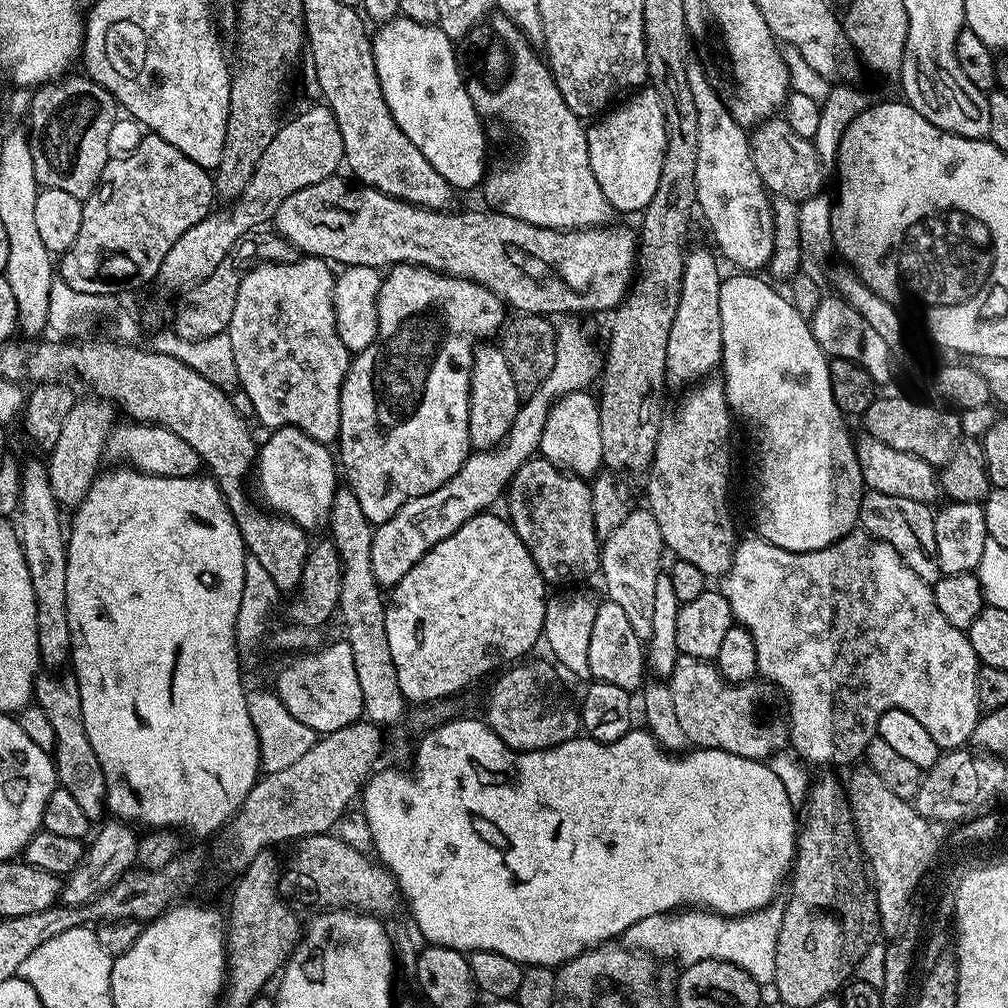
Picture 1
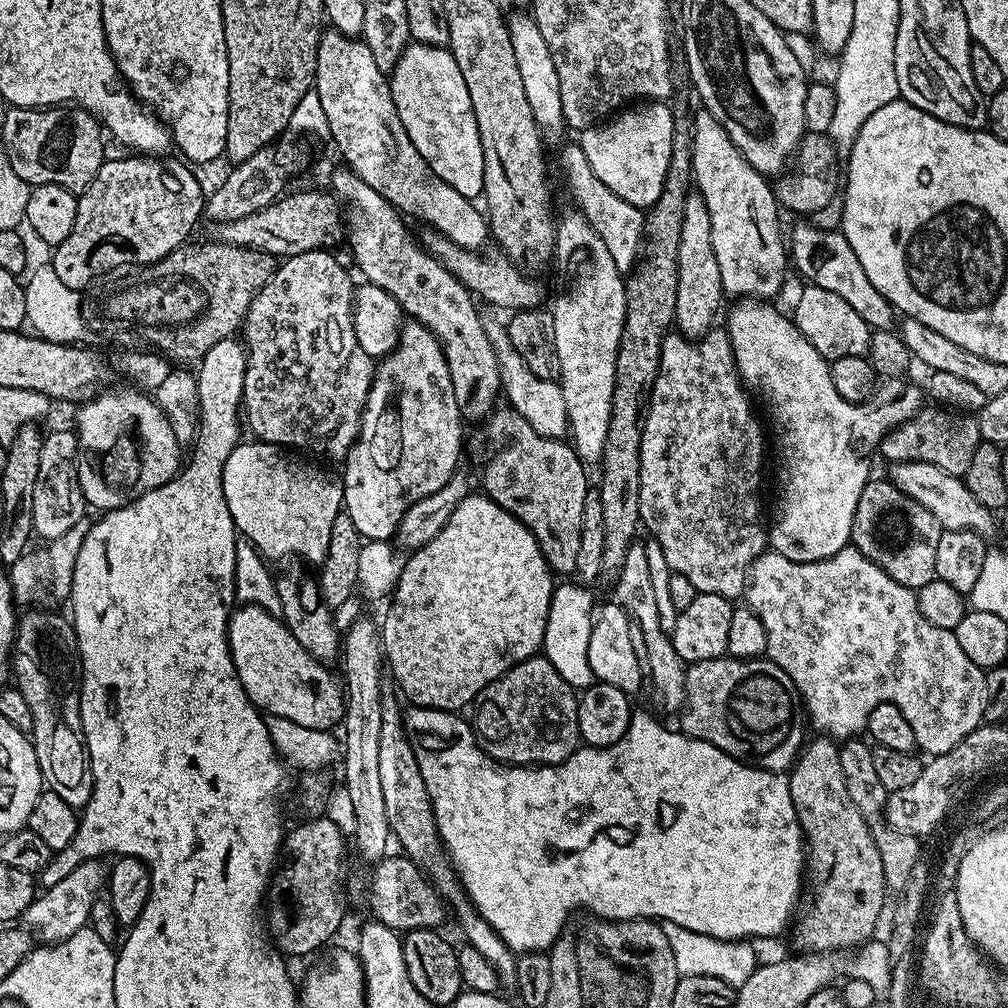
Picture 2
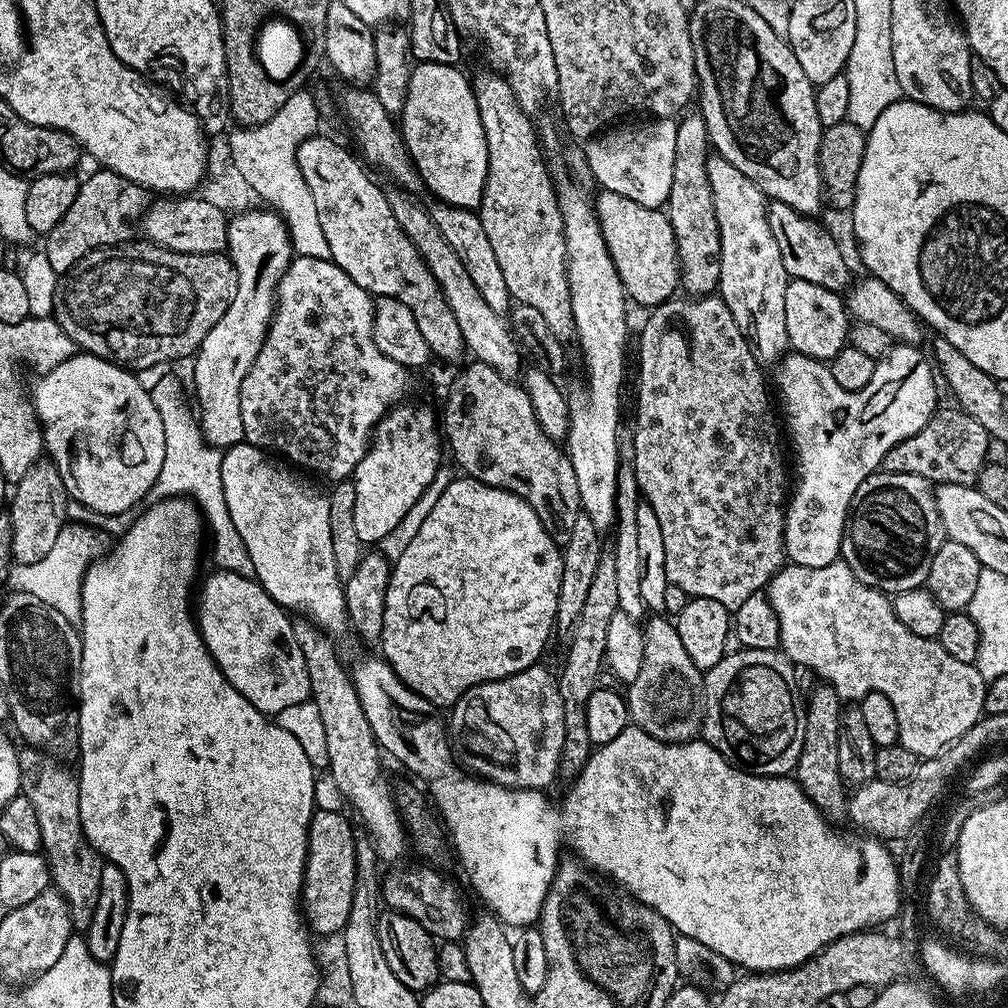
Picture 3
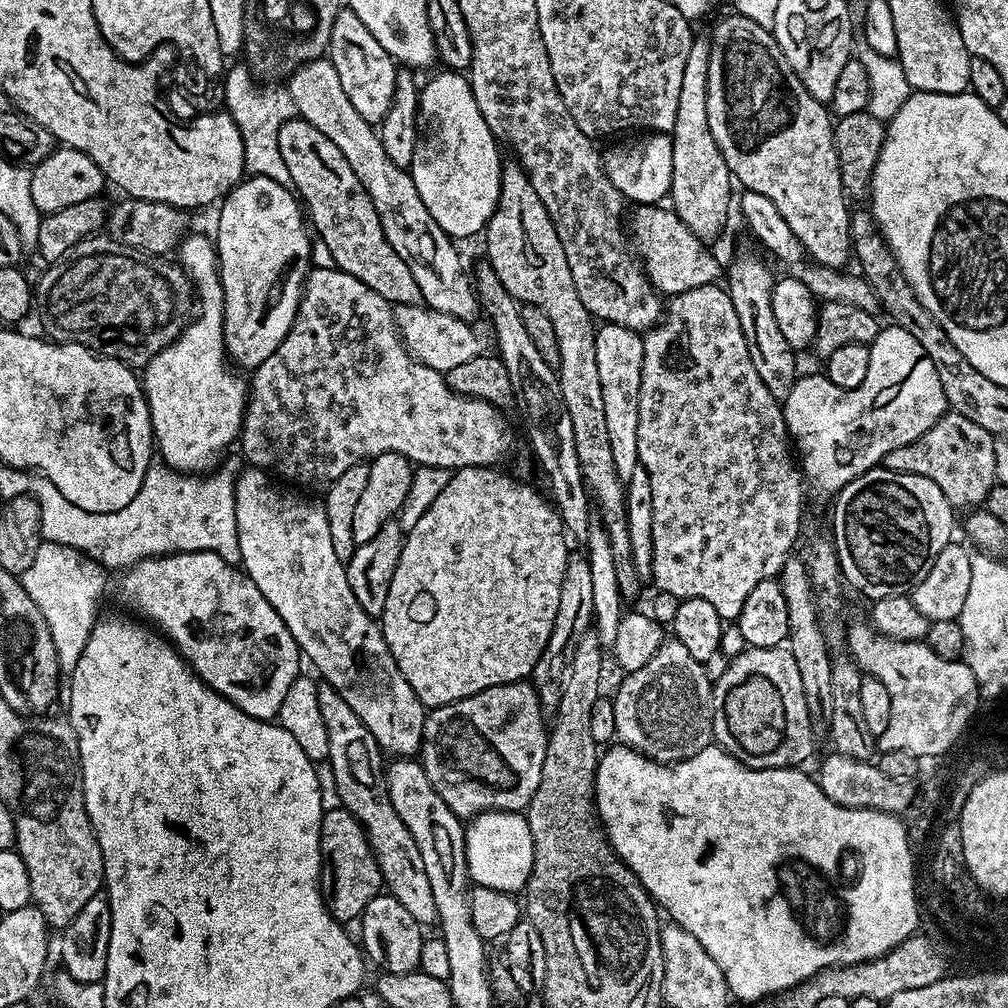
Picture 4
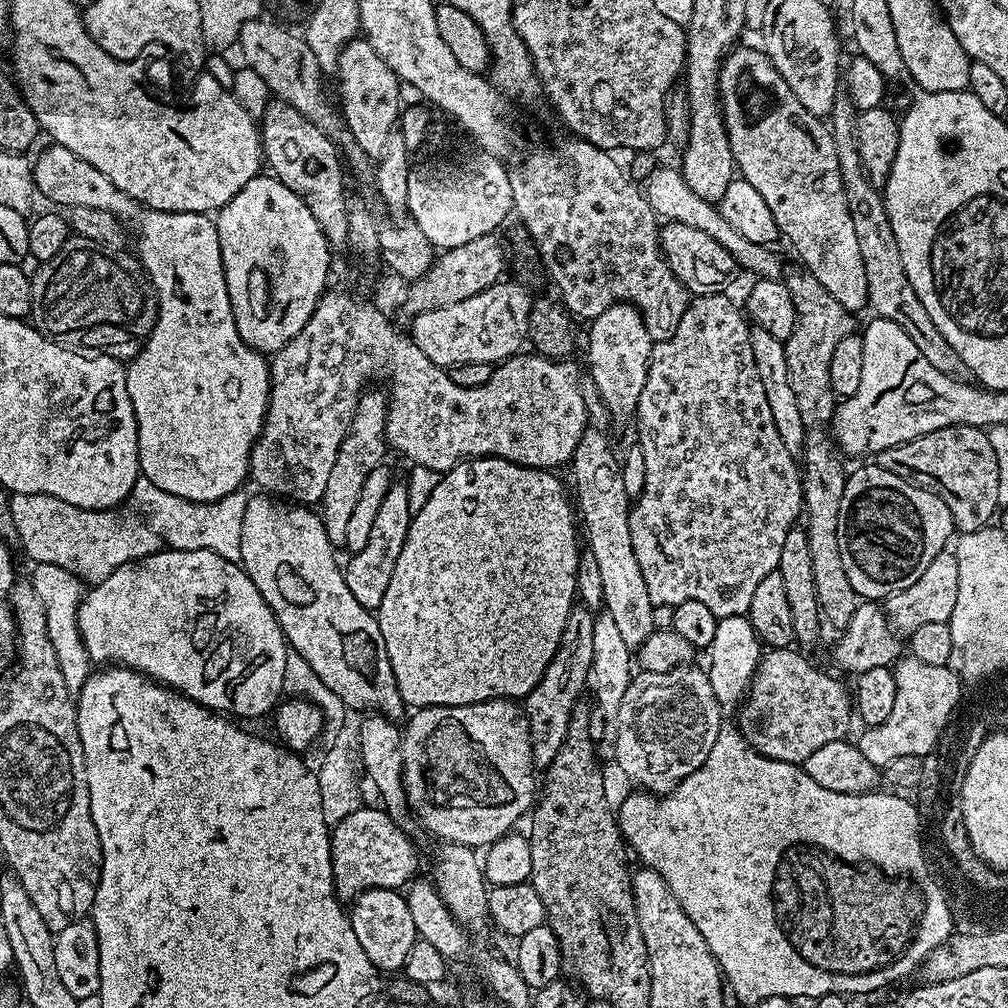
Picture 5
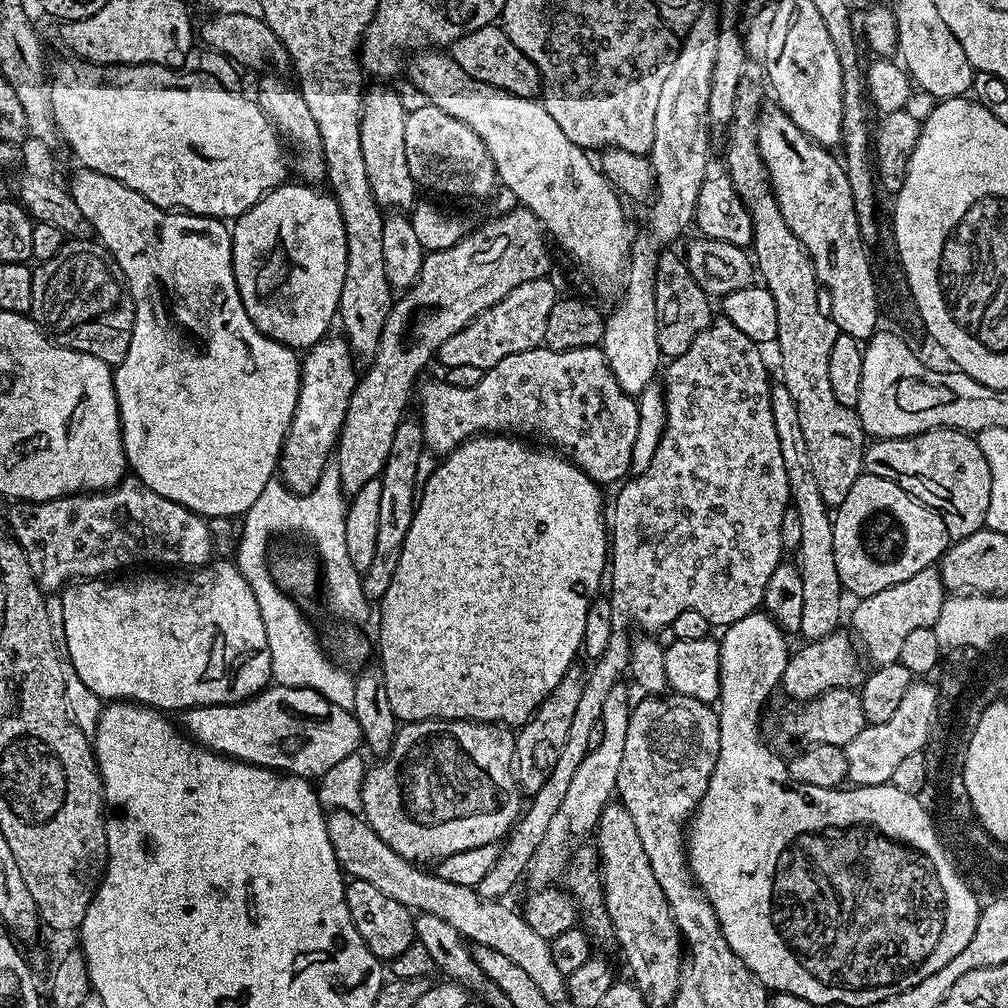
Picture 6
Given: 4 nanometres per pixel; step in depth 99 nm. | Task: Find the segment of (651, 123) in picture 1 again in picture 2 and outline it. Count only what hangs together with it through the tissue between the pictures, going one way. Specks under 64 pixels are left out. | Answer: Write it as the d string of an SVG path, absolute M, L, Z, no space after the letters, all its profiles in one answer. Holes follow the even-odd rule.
M640 102L579 133L580 149L590 162L590 170L598 174L598 182L641 210L658 202L666 182L674 134L674 112L668 106L664 102Z

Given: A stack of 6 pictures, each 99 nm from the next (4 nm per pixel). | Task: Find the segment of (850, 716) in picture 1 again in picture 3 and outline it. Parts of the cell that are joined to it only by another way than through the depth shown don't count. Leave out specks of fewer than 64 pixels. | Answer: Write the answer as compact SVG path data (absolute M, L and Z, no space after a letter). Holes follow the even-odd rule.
M841 559L830 562L830 566L807 568L788 562L772 575L766 595L778 614L780 648L793 665L809 668L824 678L827 672L844 672L848 688L857 697L868 692L886 694L894 702L894 714L898 714L898 732L902 746L910 754L927 758L937 756L943 748L953 744L970 726L977 724L985 715L984 690L986 681L975 664L958 662L951 654L942 650L939 639L922 638L898 620L891 599L876 588L866 586L854 578L854 570Z

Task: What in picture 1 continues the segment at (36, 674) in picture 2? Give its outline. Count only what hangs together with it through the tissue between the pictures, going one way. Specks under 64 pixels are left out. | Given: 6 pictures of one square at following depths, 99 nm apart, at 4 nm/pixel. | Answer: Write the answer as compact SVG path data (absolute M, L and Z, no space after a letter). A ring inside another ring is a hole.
M37 675L34 680L34 700L48 716L53 727L56 739L54 763L59 787L70 790L70 795L87 814L89 821L103 821L108 795L106 772L100 767L96 751L92 749L88 736L84 733L84 719L80 717L80 688L76 684L75 675L60 676L57 680L52 676Z

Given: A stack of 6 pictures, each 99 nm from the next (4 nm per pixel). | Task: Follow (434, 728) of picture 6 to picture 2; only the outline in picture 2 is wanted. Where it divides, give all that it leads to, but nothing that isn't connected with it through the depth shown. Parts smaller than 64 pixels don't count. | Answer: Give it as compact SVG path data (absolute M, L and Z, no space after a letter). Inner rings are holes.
M543 654L515 664L480 691L474 701L474 731L491 760L513 766L560 764L581 747L577 693Z

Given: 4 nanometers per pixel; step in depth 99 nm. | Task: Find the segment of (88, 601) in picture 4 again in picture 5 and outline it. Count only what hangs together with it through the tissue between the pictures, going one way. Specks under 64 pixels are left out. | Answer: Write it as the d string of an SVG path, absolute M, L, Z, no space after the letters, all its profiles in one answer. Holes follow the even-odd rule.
M36 564L33 569L30 579L34 590L38 590L38 598L42 598L42 606L46 608L46 628L50 634L50 642L54 645L54 654L58 654L58 666L62 666L62 678L66 678L69 692L79 694L90 675L88 651L80 640L80 631L78 630L78 606L84 598L86 585L83 580L79 580L77 576L70 574L70 570L64 570L62 566Z

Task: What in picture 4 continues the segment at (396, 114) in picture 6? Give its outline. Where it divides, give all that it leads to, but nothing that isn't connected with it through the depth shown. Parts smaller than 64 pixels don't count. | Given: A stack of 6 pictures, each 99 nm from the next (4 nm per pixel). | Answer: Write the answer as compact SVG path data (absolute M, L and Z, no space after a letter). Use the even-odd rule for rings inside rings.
M347 6L341 7L340 13L334 18L334 26L330 26L326 56L332 61L334 70L338 70L338 82L342 82L342 91L346 98L350 98L354 110L358 110L368 124L379 125L394 96L398 64L389 52L382 50L378 38L366 30L362 18L358 18L358 14L354 14Z

